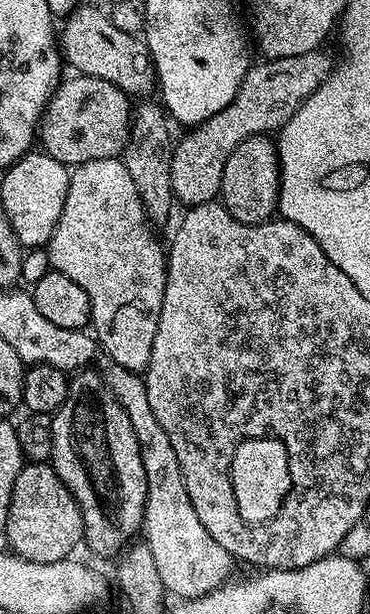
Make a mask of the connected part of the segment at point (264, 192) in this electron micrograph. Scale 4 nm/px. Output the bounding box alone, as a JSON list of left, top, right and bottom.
[219,134,279,226]

